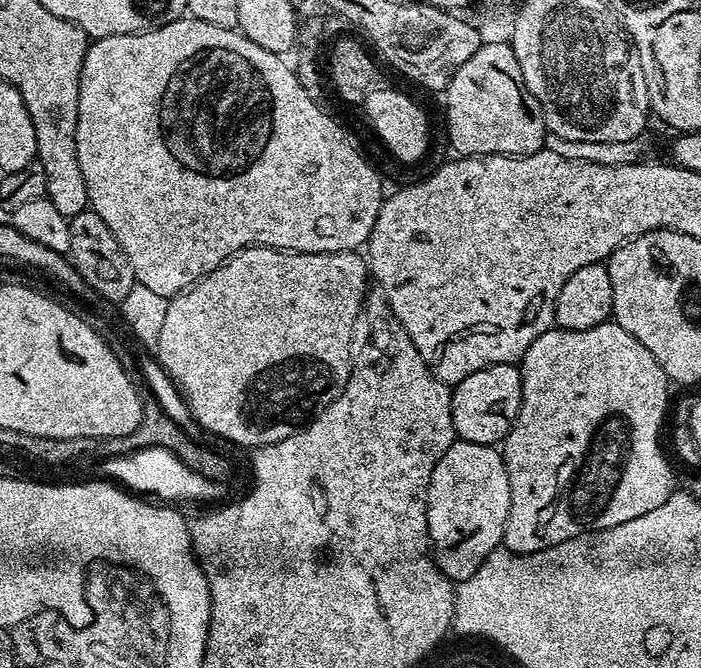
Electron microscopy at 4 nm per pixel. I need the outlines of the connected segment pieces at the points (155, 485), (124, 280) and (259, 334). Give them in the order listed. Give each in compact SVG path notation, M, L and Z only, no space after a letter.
M148 446L140 448L128 455L112 456L100 463L99 475L105 479L118 483L121 487L144 496L154 495L155 499L170 504L178 502L222 502L225 501L231 485L227 482L210 480L200 476L190 467L183 464L177 455L163 447Z
M91 210L71 217L68 225L70 250L66 255L71 260L74 270L82 274L86 286L90 286L93 294L109 300L112 306L119 305L137 282L130 262L126 262L126 254L122 254L122 246L118 246L118 238L110 234L110 226L106 226L106 222L102 222L102 218L98 218L98 214Z
M244 248L210 274L200 277L191 288L169 299L166 319L158 334L154 356L178 387L193 418L205 433L213 432L232 444L241 444L247 450L255 450L263 444L273 444L294 434L326 406L330 406L330 402L340 397L352 373L354 352L348 349L352 344L352 331L356 328L356 319L365 311L369 291L370 273L365 257L359 251L283 252L280 248Z

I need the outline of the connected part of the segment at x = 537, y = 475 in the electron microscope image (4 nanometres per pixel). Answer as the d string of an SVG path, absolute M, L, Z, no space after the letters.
M605 322L598 326L590 326L588 330L566 330L565 328L551 327L526 350L524 359L519 361L520 385L522 398L520 409L512 429L502 441L502 455L506 474L510 478L510 514L506 518L504 527L503 547L509 552L537 552L546 550L550 546L558 546L570 538L580 536L589 530L599 527L622 526L622 522L630 522L630 518L638 518L642 514L650 514L657 506L662 506L666 498L670 498L674 491L674 469L668 465L664 452L660 449L660 431L664 428L664 415L668 412L668 376L654 362L654 354L638 342L622 326L615 322Z

